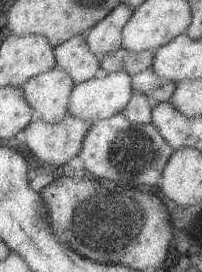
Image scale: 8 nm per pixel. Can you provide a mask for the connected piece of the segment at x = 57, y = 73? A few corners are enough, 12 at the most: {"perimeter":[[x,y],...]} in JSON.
{"perimeter":[[65,68],[22,87],[37,117],[55,124],[69,114],[76,84]]}

